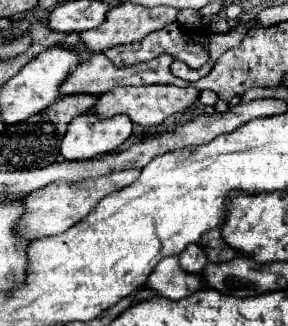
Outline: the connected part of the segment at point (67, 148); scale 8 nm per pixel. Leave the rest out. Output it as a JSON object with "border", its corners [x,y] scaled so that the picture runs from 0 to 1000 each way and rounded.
{"border":[[[285,350],[236,380],[229,417],[208,442],[208,472],[229,491],[333,485],[403,460],[458,411],[458,374],[444,356],[340,362],[326,350]]]}

